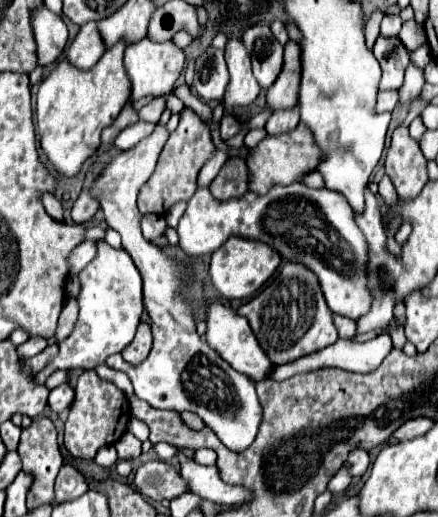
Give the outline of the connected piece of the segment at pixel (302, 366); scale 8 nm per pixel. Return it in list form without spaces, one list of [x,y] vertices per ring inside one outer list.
[[[381,334],[369,342],[355,342],[355,340],[339,340],[335,346],[327,346],[327,350],[309,354],[307,358],[299,358],[299,362],[291,362],[287,366],[275,366],[275,380],[291,378],[299,372],[315,372],[319,368],[341,368],[347,372],[367,374],[373,372],[383,358],[391,352],[391,338],[389,334]]]

